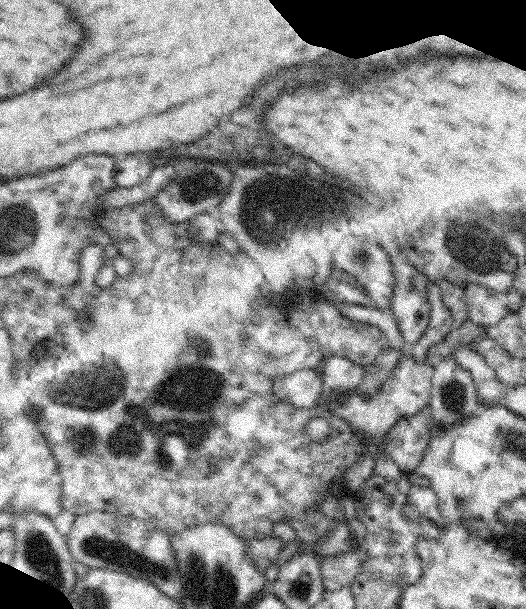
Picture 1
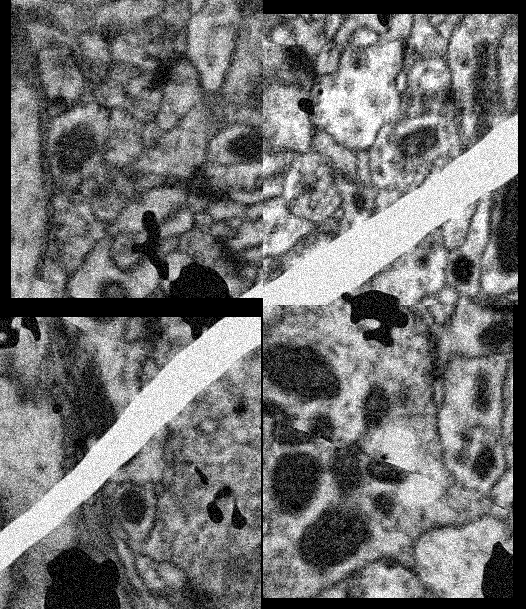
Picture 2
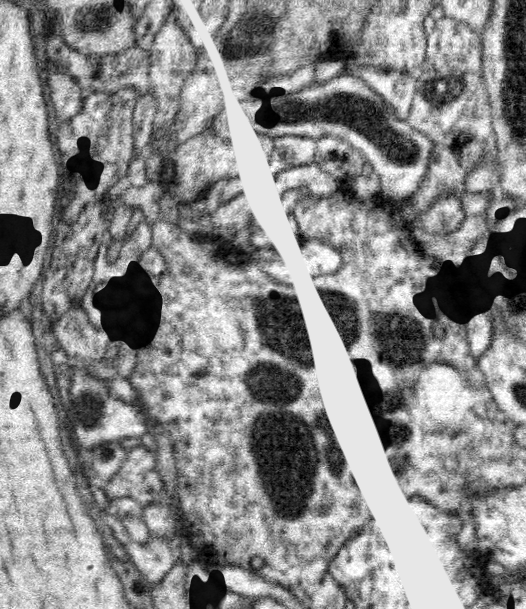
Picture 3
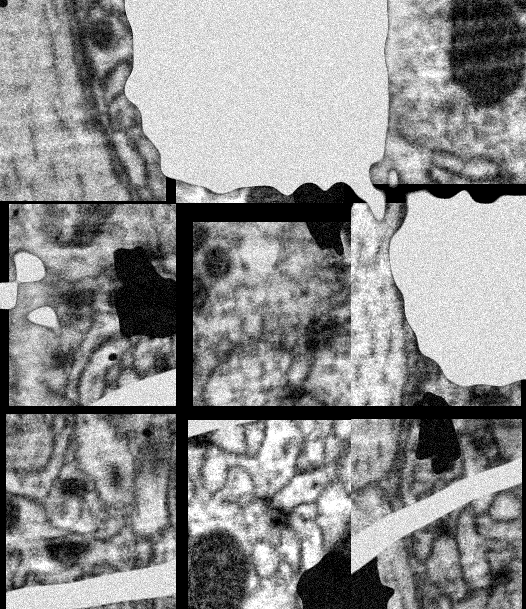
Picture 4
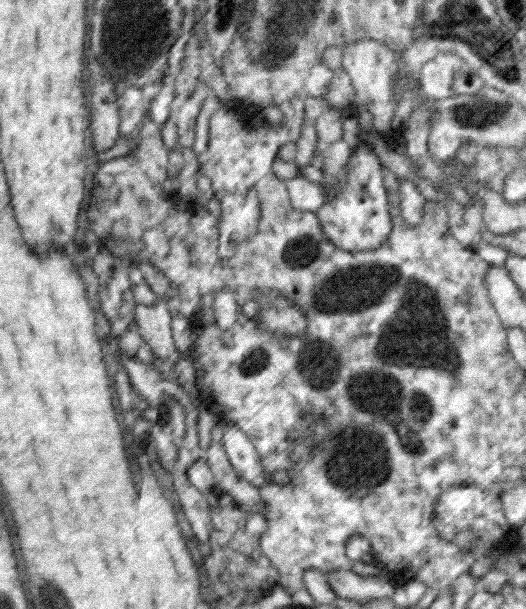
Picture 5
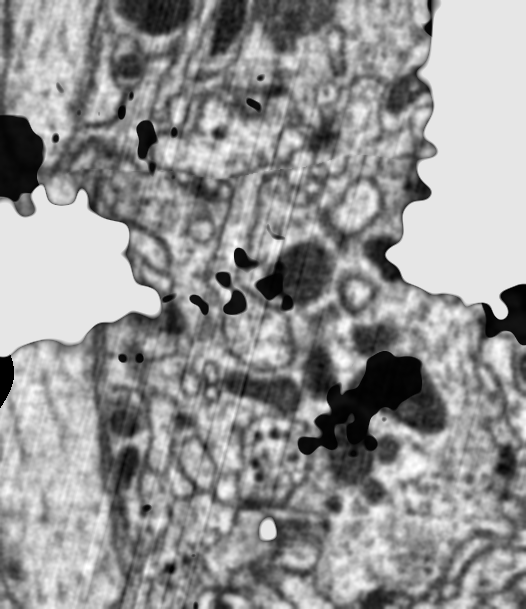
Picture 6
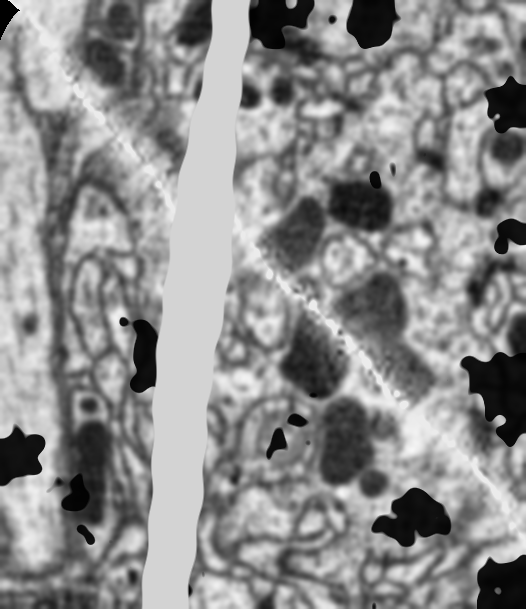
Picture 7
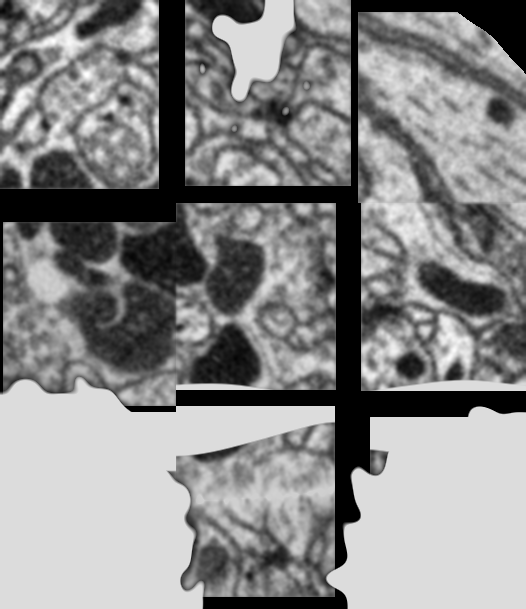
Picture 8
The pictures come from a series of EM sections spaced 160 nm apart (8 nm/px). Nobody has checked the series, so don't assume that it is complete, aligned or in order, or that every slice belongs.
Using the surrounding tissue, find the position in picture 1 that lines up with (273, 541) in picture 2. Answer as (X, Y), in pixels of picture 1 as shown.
(70, 306)

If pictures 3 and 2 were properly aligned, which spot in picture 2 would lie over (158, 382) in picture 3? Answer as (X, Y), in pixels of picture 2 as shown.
(191, 449)

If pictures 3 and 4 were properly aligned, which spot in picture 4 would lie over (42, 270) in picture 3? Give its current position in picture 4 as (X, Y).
(399, 479)

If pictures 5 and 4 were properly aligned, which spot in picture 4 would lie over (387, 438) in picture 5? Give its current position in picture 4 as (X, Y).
(519, 49)

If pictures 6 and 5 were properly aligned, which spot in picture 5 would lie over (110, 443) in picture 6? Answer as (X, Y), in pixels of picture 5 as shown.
(133, 478)

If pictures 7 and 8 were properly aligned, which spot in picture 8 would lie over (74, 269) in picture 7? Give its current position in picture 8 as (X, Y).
(377, 173)

